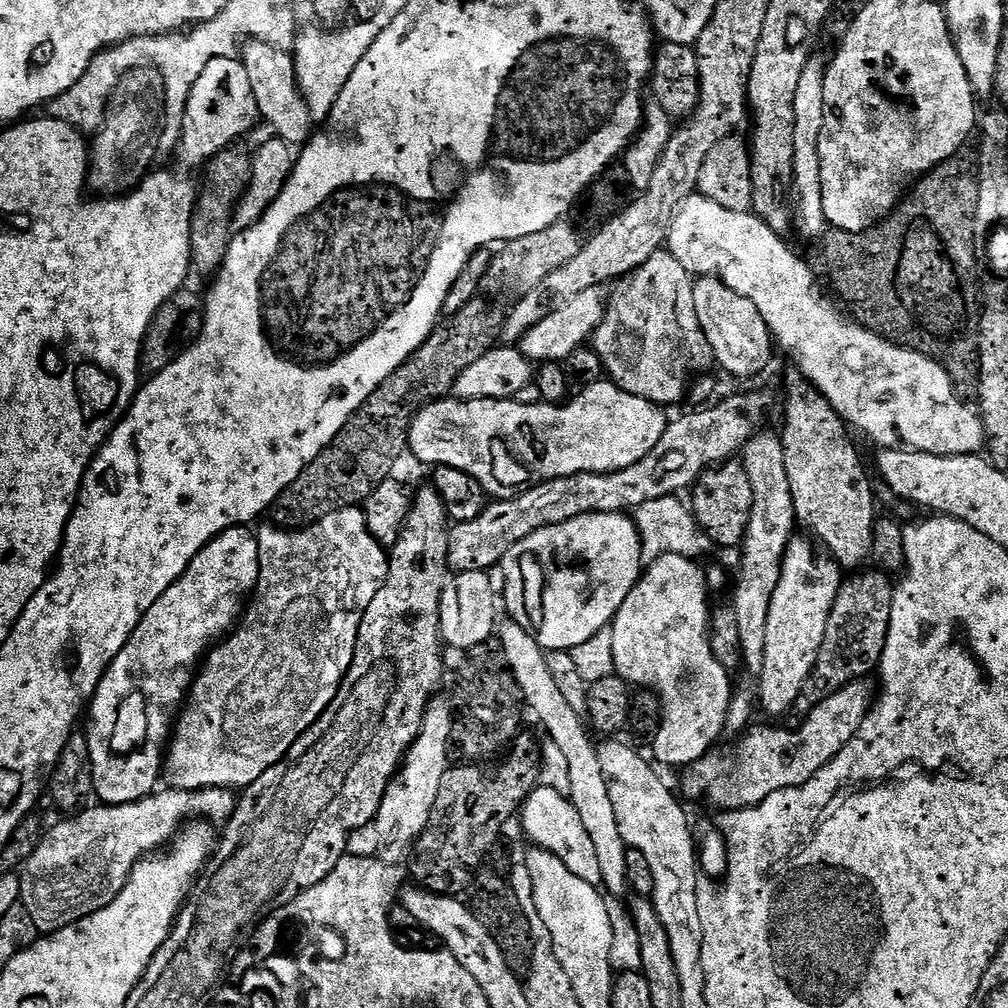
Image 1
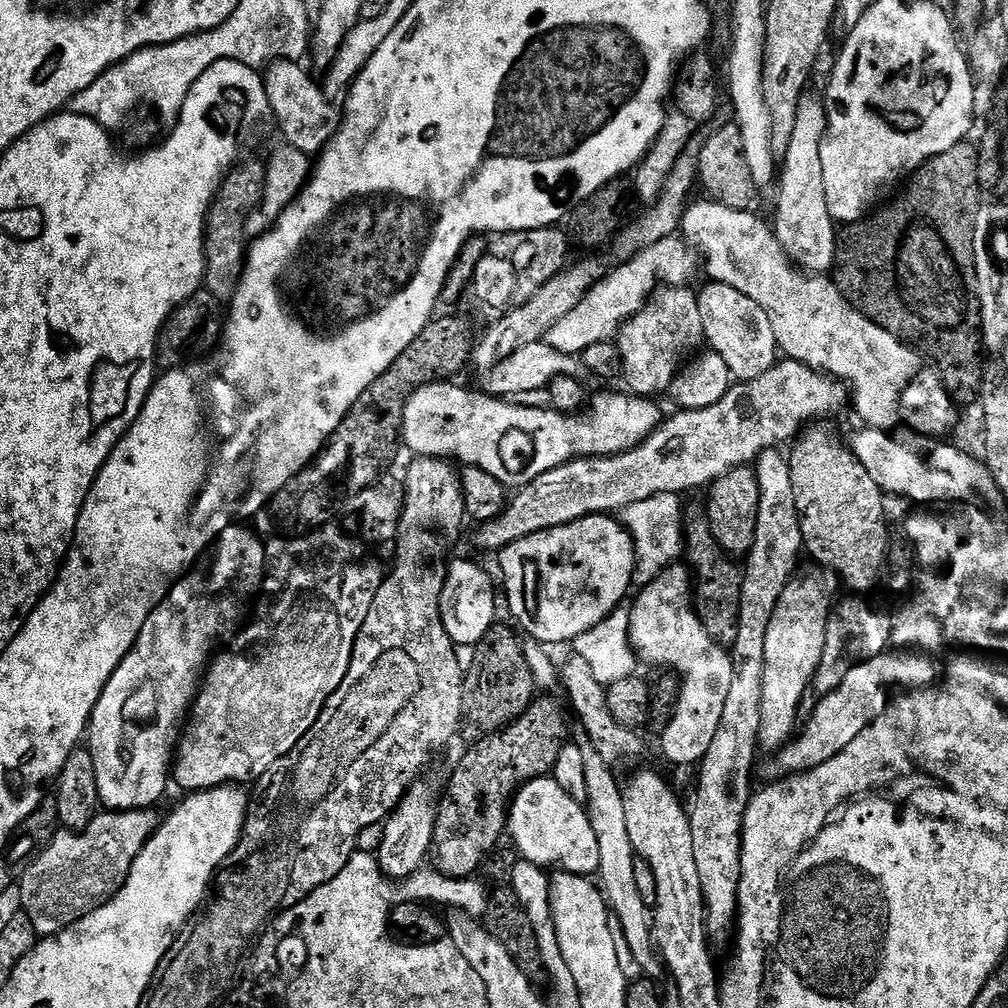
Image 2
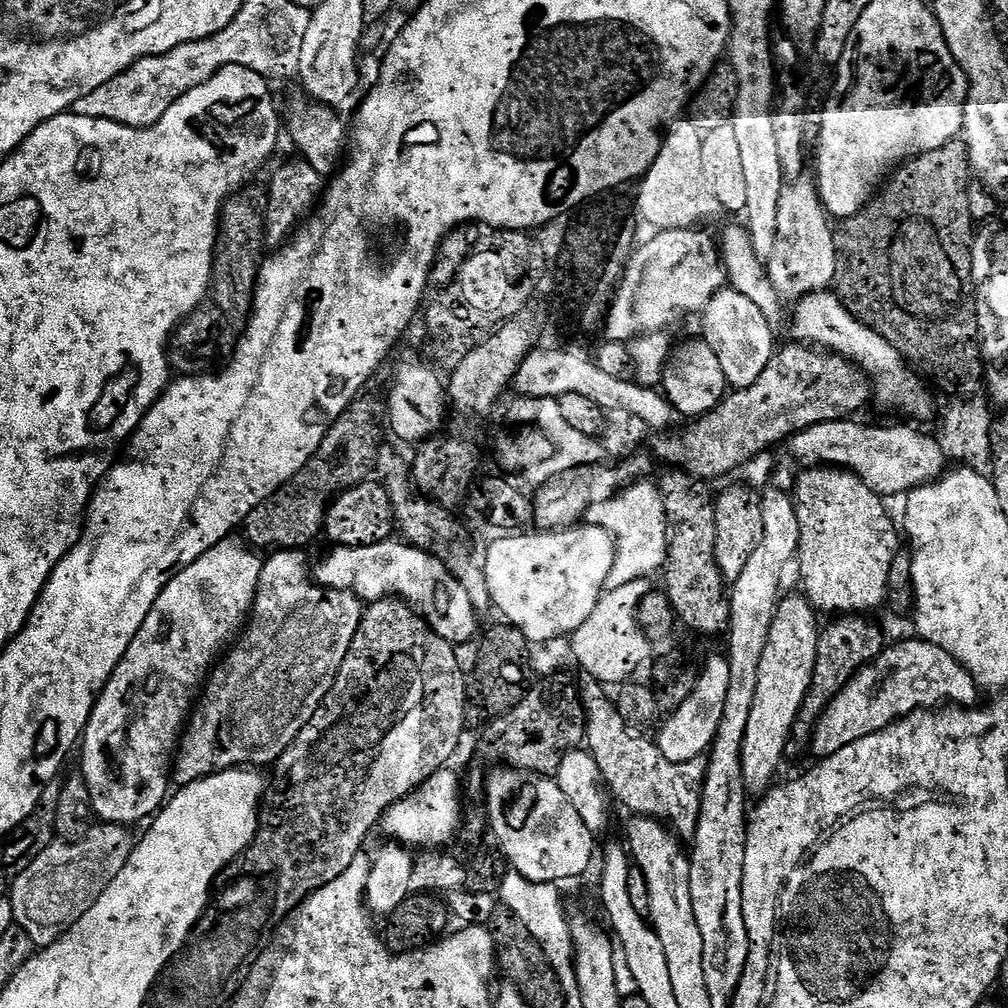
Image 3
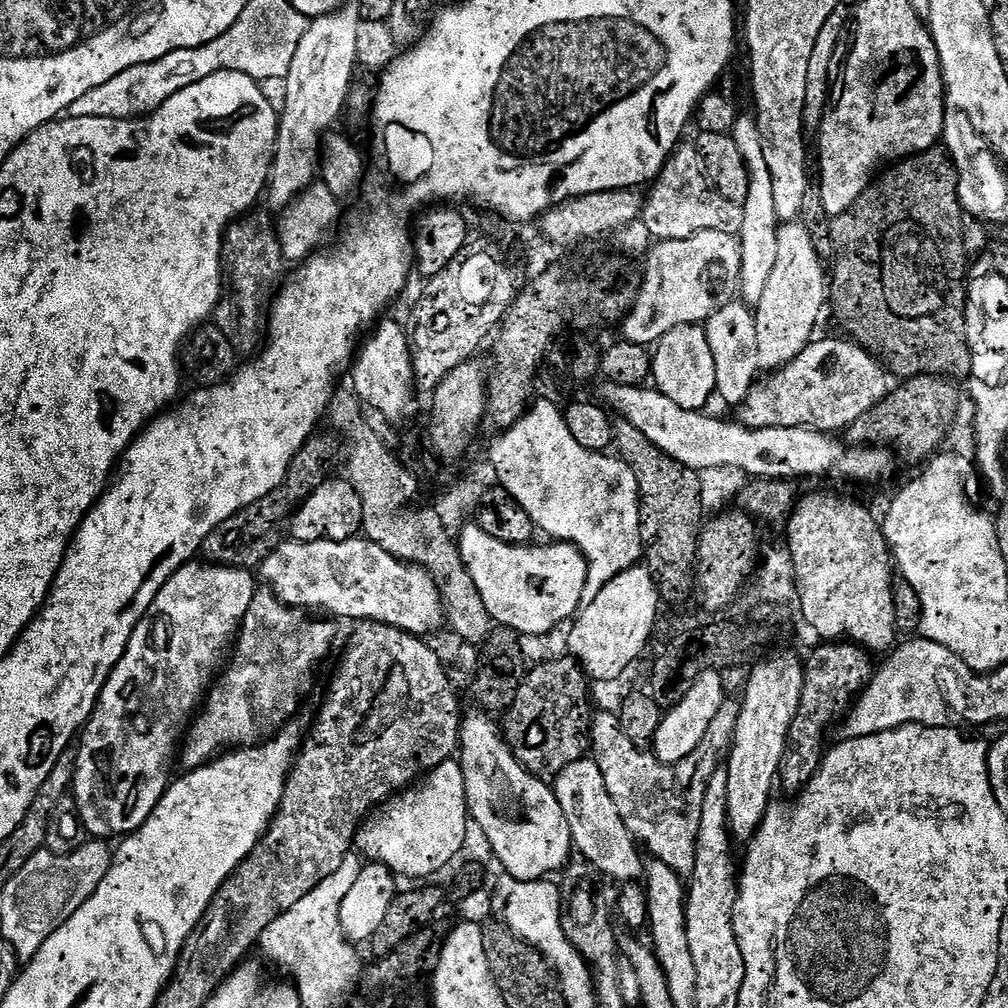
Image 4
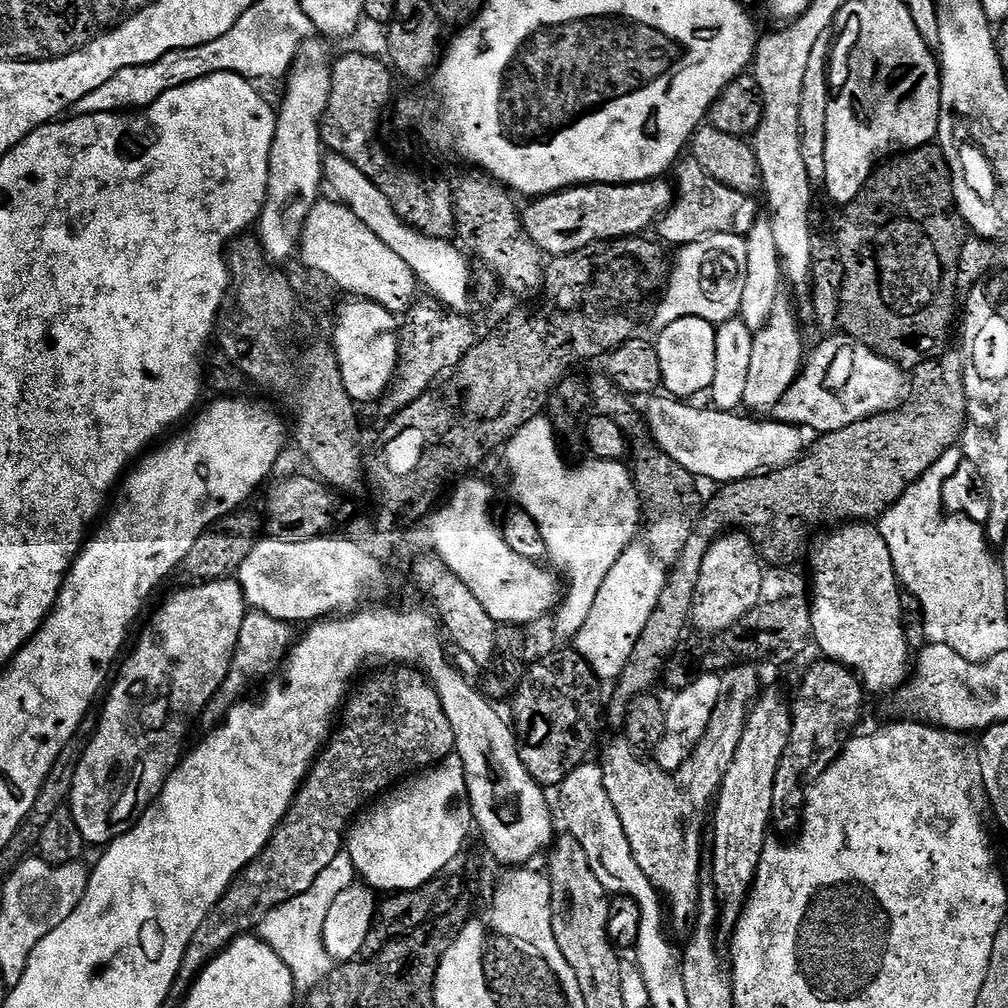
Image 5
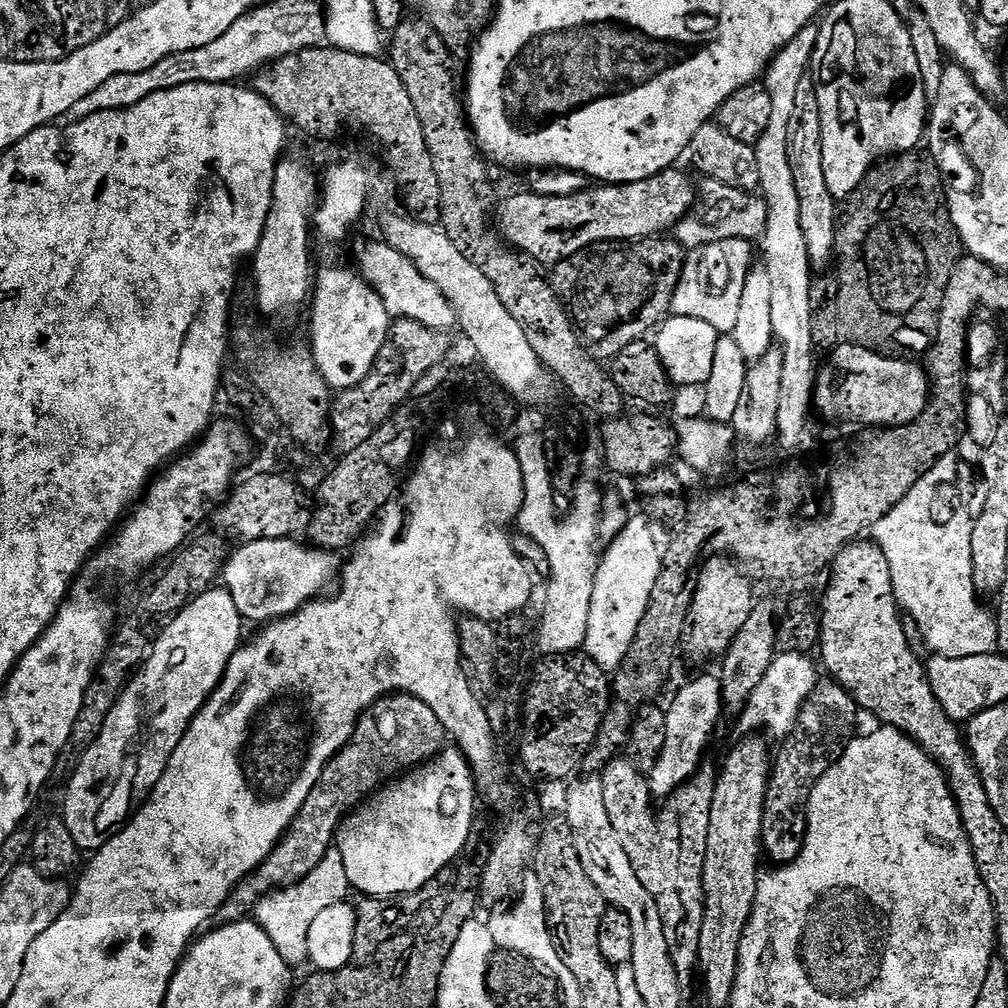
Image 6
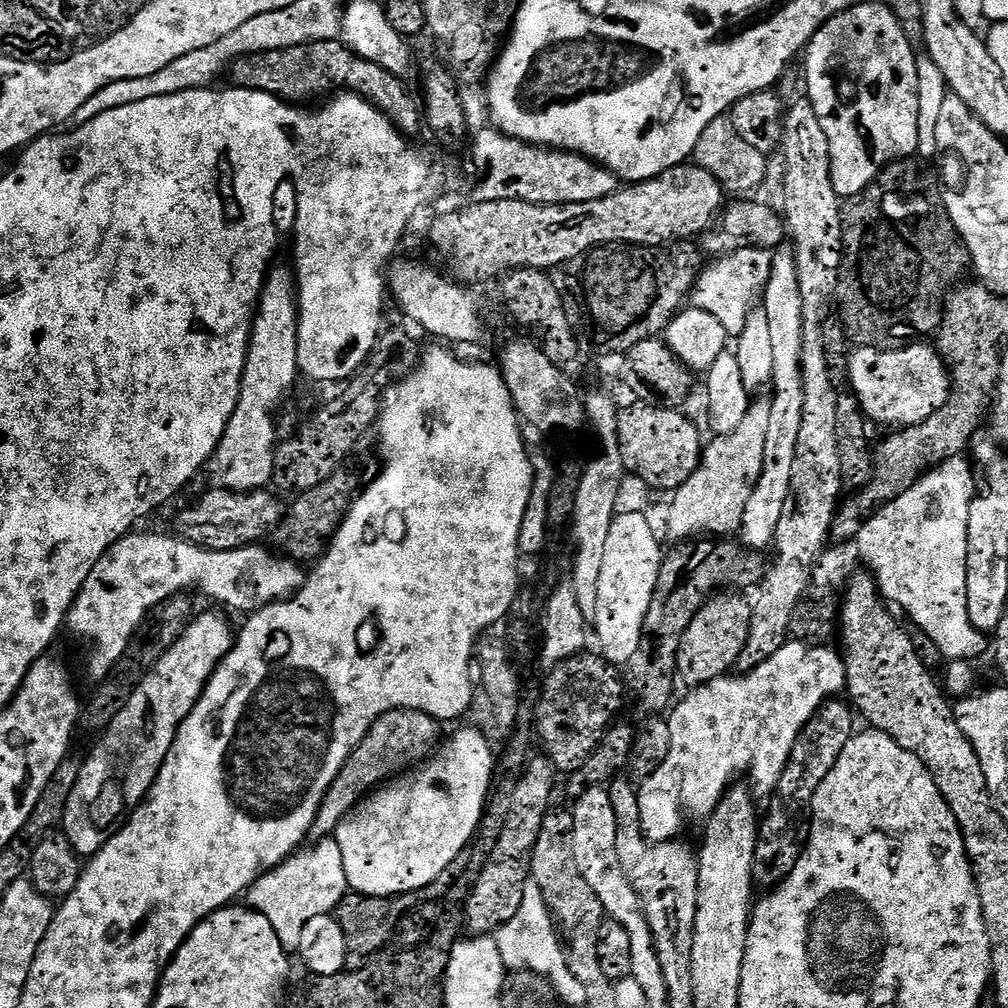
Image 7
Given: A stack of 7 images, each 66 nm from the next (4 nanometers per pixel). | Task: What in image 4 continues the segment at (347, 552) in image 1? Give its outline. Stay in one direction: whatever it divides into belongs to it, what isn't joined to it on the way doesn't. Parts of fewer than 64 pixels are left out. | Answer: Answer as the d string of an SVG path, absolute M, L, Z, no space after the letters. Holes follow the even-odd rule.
M271 590L257 591L240 625L232 665L225 667L224 677L222 672L213 683L194 723L187 729L178 756L185 769L203 768L225 750L255 746L275 736L285 722L291 721L288 719L300 704L300 687L327 658L336 636L335 626L327 624L332 622L311 620L308 616L311 615L307 611L283 604Z

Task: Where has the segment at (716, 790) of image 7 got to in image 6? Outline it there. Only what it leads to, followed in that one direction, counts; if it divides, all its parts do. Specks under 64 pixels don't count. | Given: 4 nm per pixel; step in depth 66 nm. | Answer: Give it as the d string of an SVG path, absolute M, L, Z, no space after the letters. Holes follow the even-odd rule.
M780 652L772 661L770 670L766 670L766 678L762 678L758 690L748 699L748 707L739 717L741 726L752 728L748 730L764 730L760 728L768 727L767 735L769 737L787 738L791 736L800 711L812 696L812 691L818 683L812 658L808 654ZM715 675L704 676L701 680L692 680L676 697L672 700L672 705L666 708L668 717L666 718L666 746L662 754L656 759L650 773L650 787L653 797L667 798L672 795L676 789L688 783L696 775L701 767L700 759L704 756L704 747L708 744L708 739L712 736L712 731L716 728L716 723L720 720L722 713L722 697L720 694L720 681Z

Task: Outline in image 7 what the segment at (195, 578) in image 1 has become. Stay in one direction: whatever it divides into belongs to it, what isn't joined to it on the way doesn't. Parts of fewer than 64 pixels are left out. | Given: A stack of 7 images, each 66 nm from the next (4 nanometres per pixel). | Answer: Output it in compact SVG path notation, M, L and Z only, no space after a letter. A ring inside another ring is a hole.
M204 612L188 625L178 642L142 678L130 702L103 729L100 745L80 765L80 777L66 802L62 834L81 858L101 852L110 837L124 827L129 816L144 803L166 758L176 746L184 720L194 710L216 668L228 657L234 628L216 612Z

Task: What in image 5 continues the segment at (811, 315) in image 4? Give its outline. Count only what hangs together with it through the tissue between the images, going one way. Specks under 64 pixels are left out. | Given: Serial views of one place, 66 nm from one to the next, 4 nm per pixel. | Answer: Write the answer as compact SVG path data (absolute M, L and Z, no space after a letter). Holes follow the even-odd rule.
M784 302L777 303L766 326L752 337L750 371L746 377L743 407L749 408L747 411L752 414L771 413L786 390L800 375L805 352L806 347L804 348L804 340L800 337L800 328L796 325L795 314L784 305Z

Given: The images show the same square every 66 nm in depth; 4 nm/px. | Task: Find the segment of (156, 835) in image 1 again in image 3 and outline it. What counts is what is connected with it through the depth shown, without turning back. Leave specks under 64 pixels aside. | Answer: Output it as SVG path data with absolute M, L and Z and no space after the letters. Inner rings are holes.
M97 823L81 840L54 842L12 884L10 899L15 927L32 940L37 949L53 944L75 924L94 902L122 874L122 866L134 847L134 836L123 824ZM97 827L97 828L96 828Z

